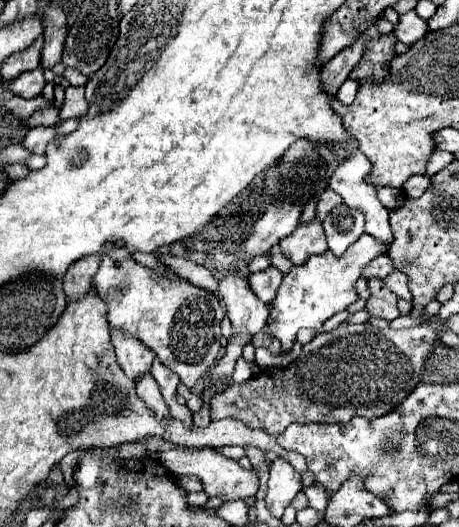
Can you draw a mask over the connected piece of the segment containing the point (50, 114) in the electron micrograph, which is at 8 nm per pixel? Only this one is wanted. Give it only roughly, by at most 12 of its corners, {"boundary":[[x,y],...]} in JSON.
{"boundary":[[54,106],[40,108],[28,118],[28,126],[54,126],[60,122]]}

